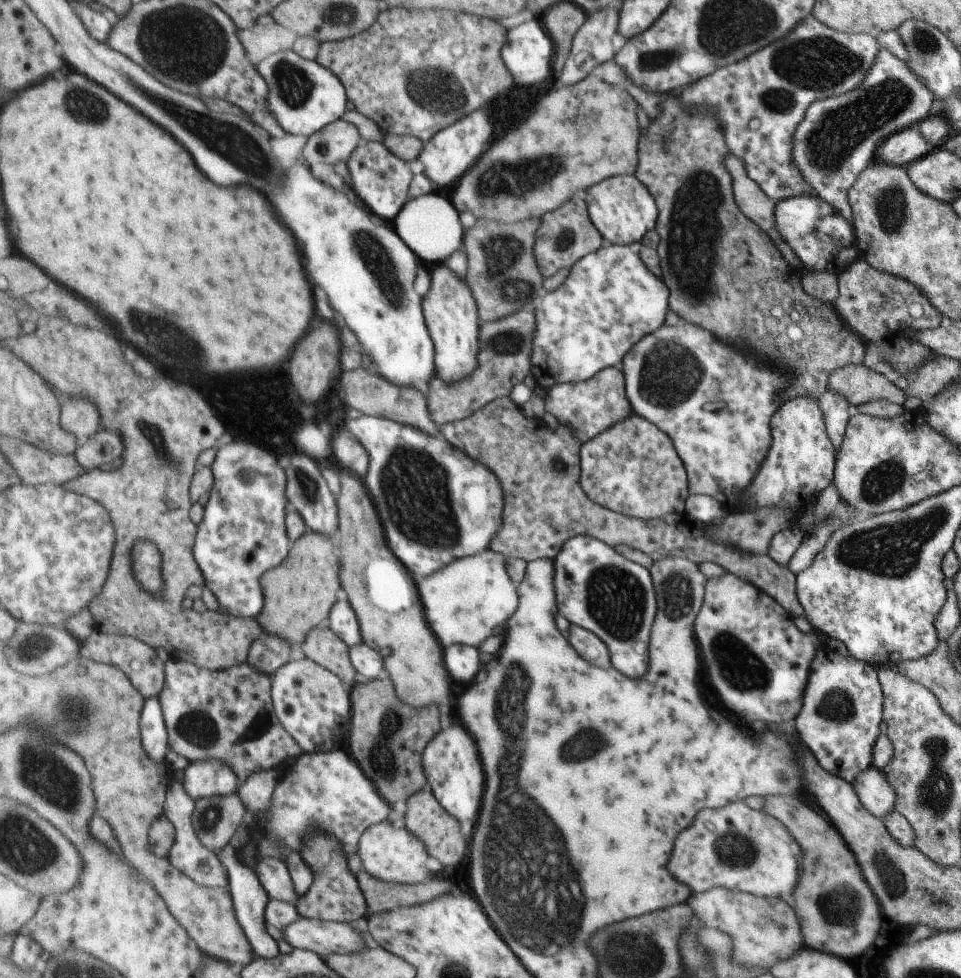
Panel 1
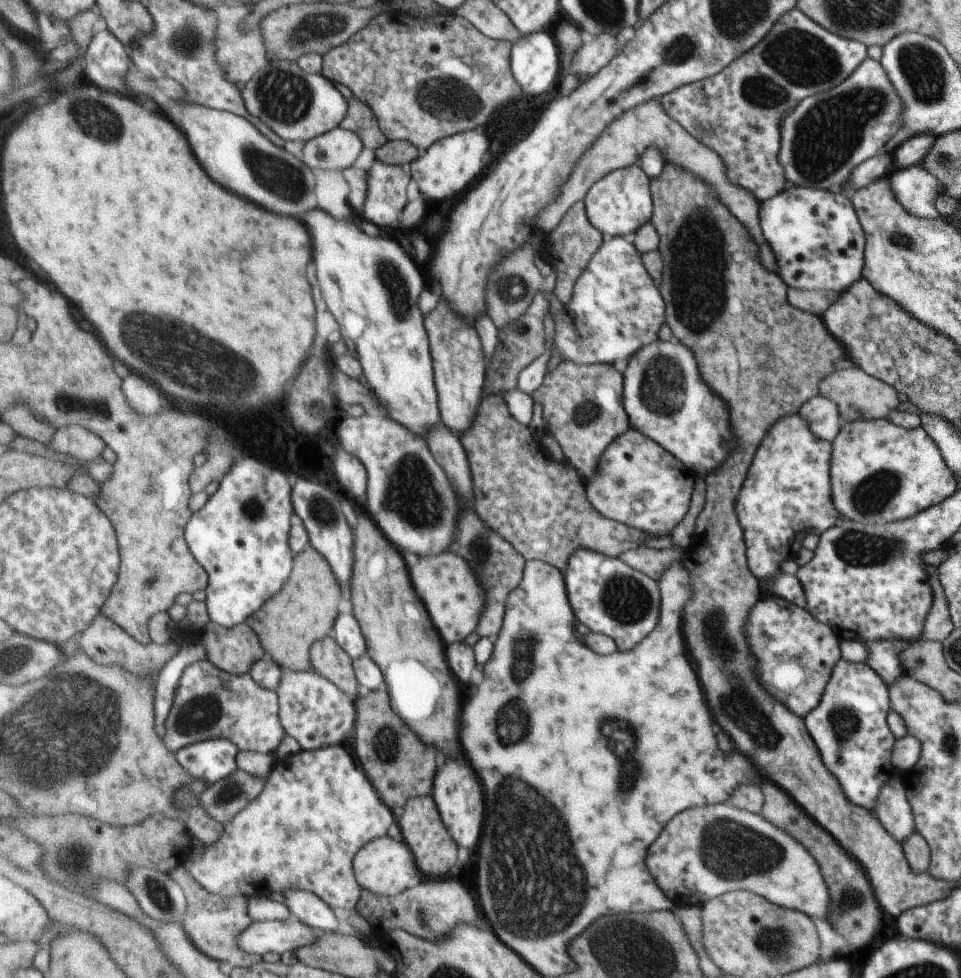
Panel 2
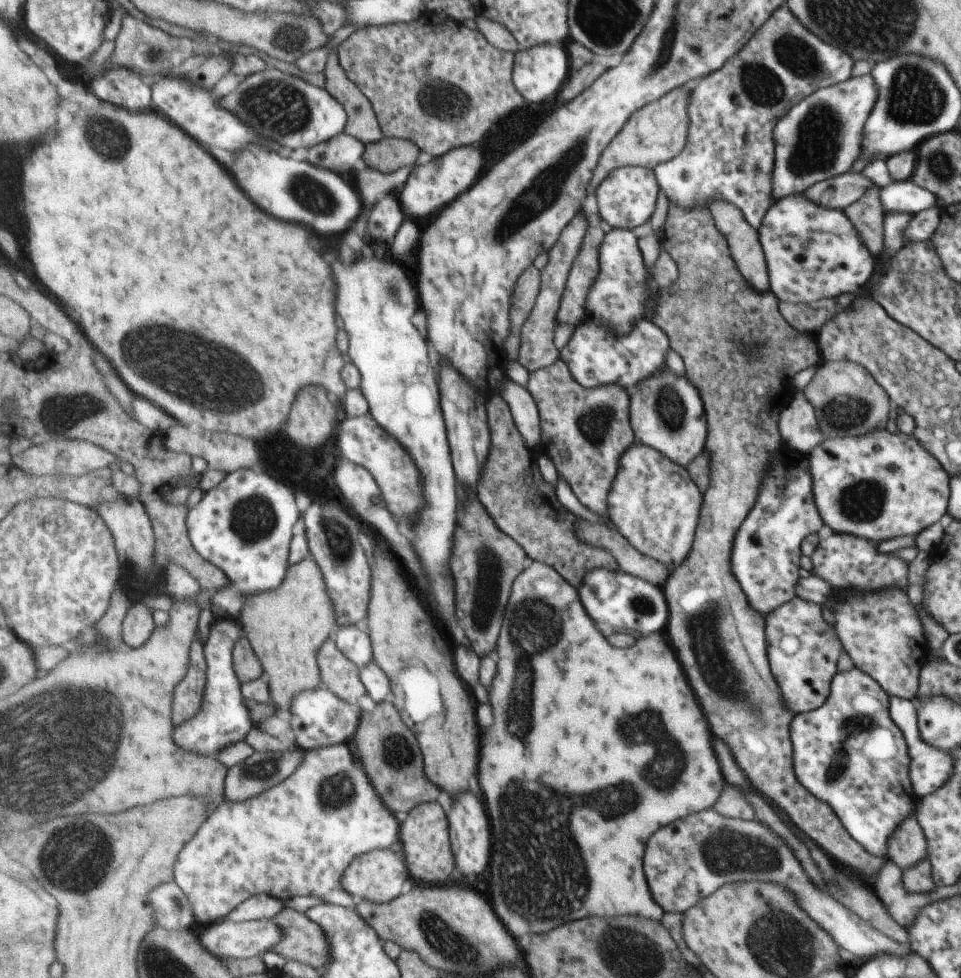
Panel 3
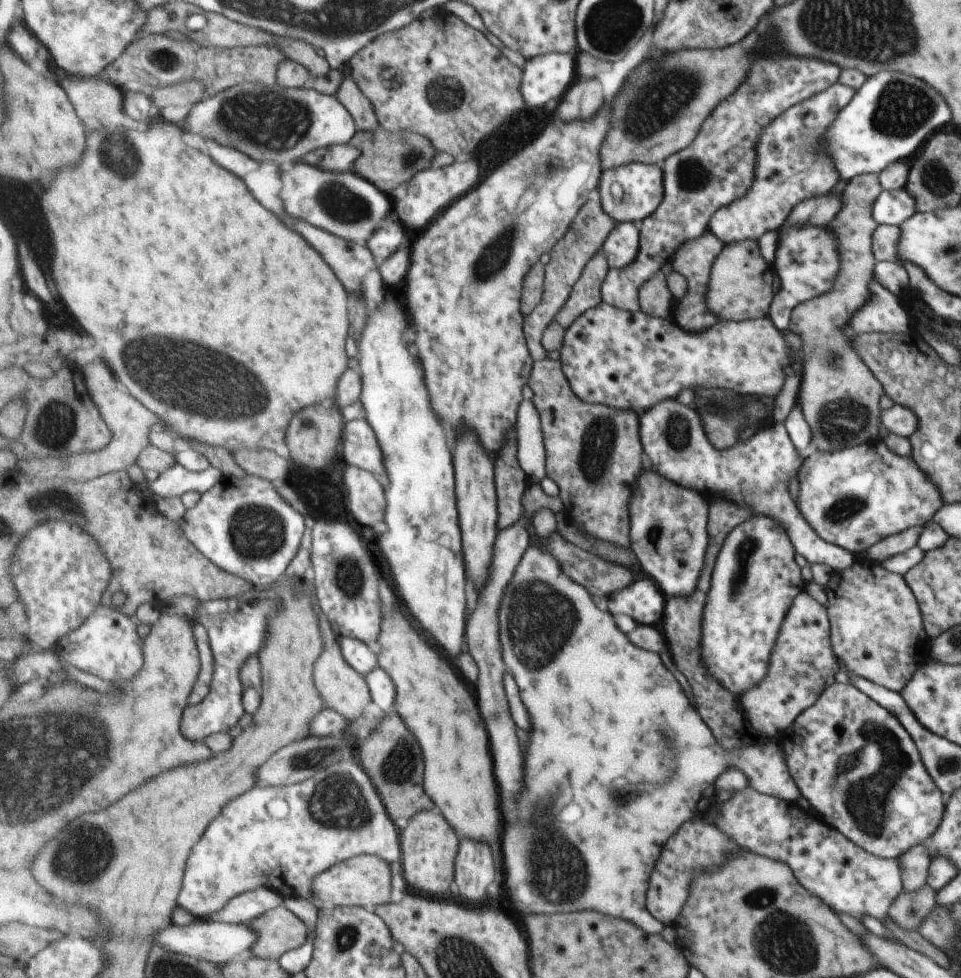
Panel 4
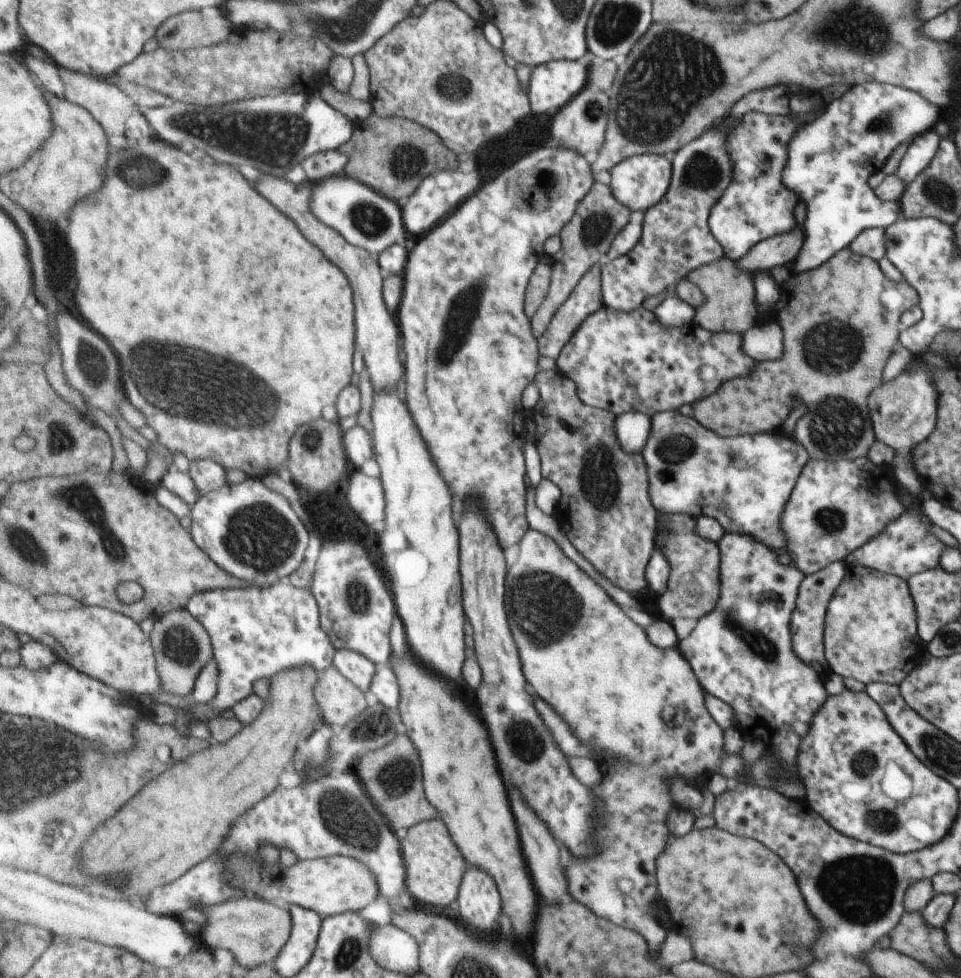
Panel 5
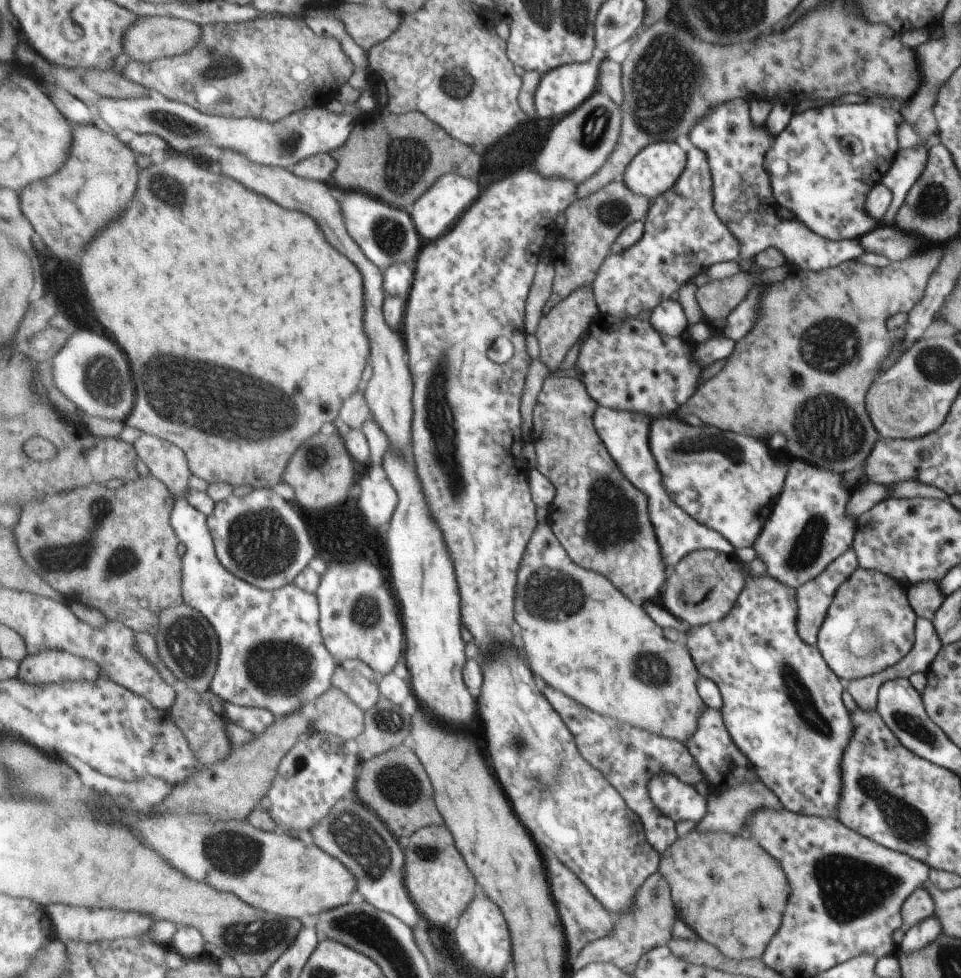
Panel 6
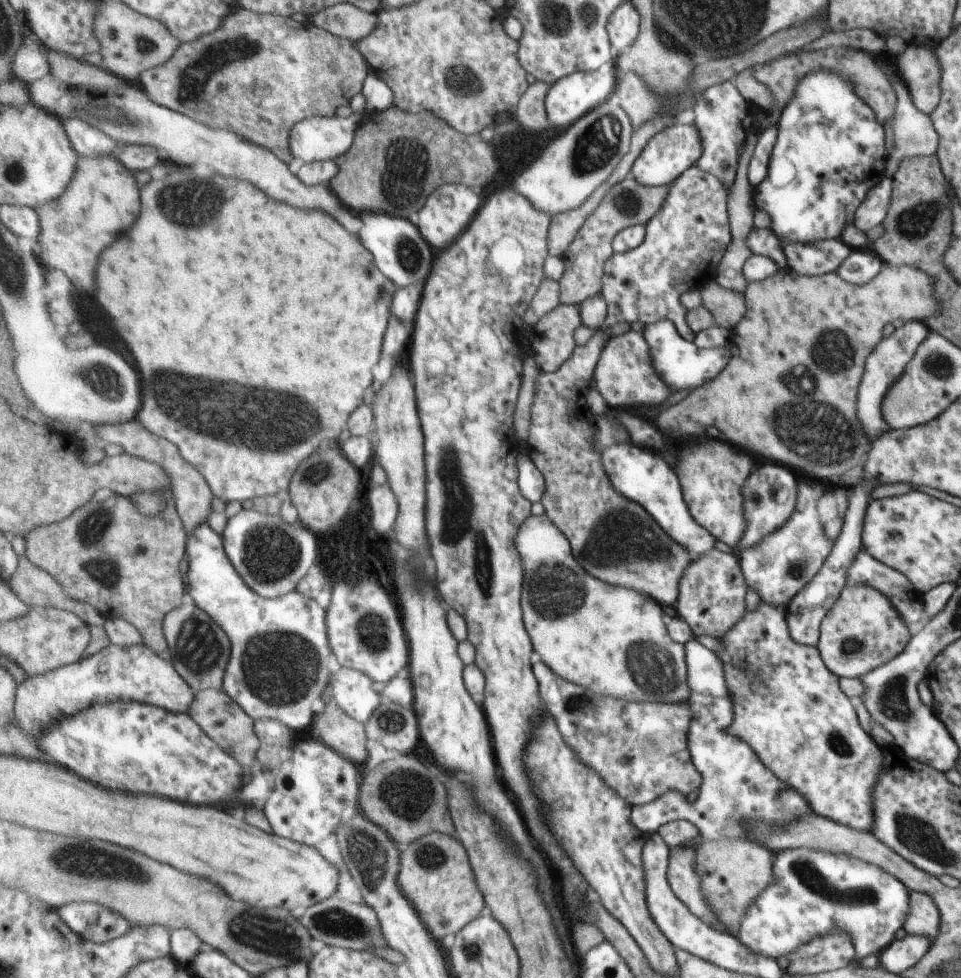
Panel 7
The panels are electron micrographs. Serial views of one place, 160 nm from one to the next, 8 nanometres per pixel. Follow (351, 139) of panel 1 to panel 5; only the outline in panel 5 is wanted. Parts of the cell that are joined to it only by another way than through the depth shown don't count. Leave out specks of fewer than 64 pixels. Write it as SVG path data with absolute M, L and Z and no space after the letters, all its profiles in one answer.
M335 149L311 155L302 162L301 166L308 182L315 183L332 176L345 175L347 162L349 162L347 153Z

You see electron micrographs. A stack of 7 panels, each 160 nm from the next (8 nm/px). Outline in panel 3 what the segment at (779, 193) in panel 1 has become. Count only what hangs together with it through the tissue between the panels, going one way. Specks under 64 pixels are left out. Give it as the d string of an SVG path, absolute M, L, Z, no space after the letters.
M786 6L775 10L746 42L745 48L690 90L690 97L686 100L686 117L690 119L687 145L677 157L653 168L668 204L683 209L699 205L708 210L708 204L715 199L724 200L739 208L745 221L757 230L772 204L773 130L777 122L796 102L809 97L817 89L846 81L851 75L852 64L852 58L842 48L823 42Z

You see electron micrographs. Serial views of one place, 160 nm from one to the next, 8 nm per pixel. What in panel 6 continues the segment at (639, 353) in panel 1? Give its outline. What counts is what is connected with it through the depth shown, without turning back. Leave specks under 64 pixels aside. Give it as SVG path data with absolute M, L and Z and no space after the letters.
M675 416L659 417L650 421L649 434L651 434L651 454L655 454L655 462L659 462L659 474L662 476L662 487L671 499L679 502L691 518L699 518L699 523L719 534L733 548L747 548L753 546L761 534L763 522L767 520L779 492L785 486L787 464L783 458L775 458L765 442L755 438L745 438L741 434L721 432L709 426L689 426L679 422Z

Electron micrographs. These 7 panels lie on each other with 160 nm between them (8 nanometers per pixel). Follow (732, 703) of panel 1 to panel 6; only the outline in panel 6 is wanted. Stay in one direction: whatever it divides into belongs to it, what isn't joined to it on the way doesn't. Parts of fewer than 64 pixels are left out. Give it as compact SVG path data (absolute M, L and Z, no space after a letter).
M849 548L841 557L831 561L817 577L796 588L797 633L804 643L816 646L819 627L834 592L857 567L855 553Z

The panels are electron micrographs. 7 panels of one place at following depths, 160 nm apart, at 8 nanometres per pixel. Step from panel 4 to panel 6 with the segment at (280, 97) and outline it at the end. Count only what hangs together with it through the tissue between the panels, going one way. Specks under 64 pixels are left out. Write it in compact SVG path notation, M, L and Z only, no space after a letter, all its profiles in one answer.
M367 85L361 98L350 113L334 113L324 104L308 106L276 123L261 117L228 117L227 115L205 114L183 101L172 101L161 93L150 93L147 98L110 99L103 98L96 102L103 120L115 131L129 129L133 133L151 133L161 137L171 150L189 155L193 148L221 148L233 151L260 165L292 168L302 160L316 154L323 154L341 148L351 132L353 120L377 106L377 96L371 85Z

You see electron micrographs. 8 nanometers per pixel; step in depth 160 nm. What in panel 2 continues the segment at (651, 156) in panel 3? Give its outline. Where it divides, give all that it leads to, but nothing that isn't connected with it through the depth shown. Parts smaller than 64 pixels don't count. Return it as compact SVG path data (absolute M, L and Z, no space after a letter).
M649 100L635 105L627 110L627 114L623 114L615 124L608 126L607 130L598 138L598 141L575 164L571 176L562 184L560 196L546 206L546 209L538 216L536 224L543 231L551 232L562 222L564 214L576 202L584 200L596 182L617 169L631 165L633 160L639 158L643 149L649 144L653 144L659 149L664 161L682 166L702 178L714 190L718 199L730 210L730 213L748 230L750 235L754 236L755 242L758 242L760 246L764 267L770 271L778 269L774 251L766 241L759 224L761 202L752 195L751 191L733 184L726 174L724 160L715 151L699 142L694 135L683 130L683 127L677 121L666 114L659 100Z

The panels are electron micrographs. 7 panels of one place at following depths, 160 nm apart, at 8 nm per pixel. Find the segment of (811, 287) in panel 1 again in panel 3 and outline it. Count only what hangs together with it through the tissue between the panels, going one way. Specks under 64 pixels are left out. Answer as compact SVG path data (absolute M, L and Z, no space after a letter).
M840 294L835 298L819 299L807 303L777 301L777 311L790 327L803 333L816 333L820 326L834 317L840 310L849 306L854 295Z

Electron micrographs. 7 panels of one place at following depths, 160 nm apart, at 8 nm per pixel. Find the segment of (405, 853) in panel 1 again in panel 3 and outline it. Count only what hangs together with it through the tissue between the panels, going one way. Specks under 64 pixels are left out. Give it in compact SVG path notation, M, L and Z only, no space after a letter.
M386 848L370 850L356 857L351 866L347 868L341 885L358 900L363 898L381 904L394 901L398 896L414 888L417 882L410 874L406 859L401 854L397 854L395 850Z

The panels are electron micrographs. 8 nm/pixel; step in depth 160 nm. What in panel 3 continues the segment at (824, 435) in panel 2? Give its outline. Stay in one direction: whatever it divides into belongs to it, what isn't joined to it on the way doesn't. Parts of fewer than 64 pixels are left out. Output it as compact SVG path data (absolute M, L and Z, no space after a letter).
M796 391L787 410L783 410L783 426L780 430L782 444L809 453L825 440L815 412L815 406L805 398L803 392Z

